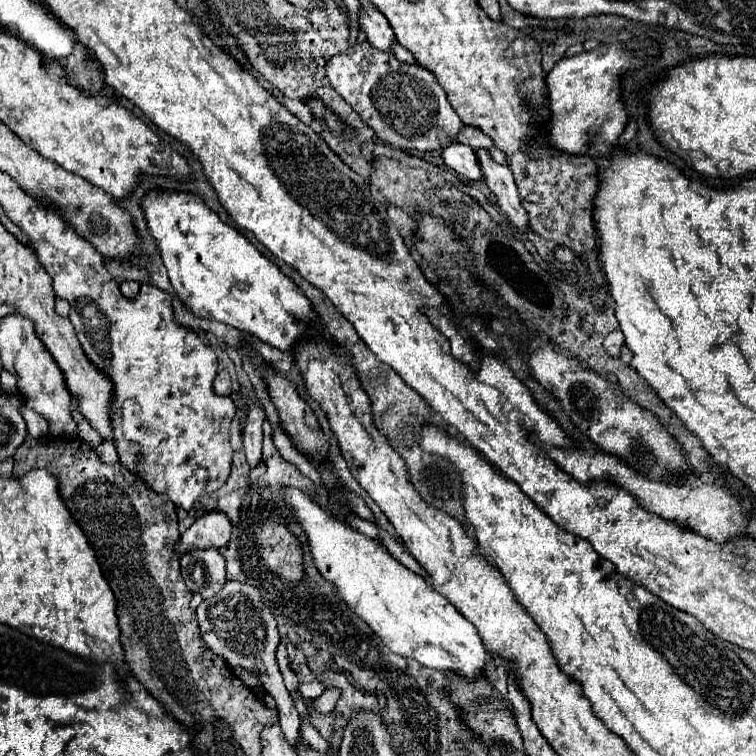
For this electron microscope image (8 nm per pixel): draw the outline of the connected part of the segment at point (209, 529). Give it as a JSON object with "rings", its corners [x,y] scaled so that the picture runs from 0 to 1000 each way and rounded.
{"rings":[[[274,677],[263,683],[255,696],[239,706],[229,733],[242,735],[255,725],[298,725],[306,704],[306,690],[295,677]]]}

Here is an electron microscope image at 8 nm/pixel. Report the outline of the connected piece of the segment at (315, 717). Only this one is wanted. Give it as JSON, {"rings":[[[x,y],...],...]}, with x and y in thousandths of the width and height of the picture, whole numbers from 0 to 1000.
{"rings":[[[409,939],[409,947],[411,947],[411,958],[425,968],[425,974],[427,976],[438,976],[438,958],[440,958],[440,944],[433,944],[433,947],[427,947],[427,944],[419,944],[417,939]]]}

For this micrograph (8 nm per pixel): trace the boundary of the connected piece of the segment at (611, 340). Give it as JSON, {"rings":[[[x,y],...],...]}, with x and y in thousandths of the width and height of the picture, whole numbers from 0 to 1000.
{"rings":[[[811,437],[803,447],[800,447],[800,452],[798,452],[798,460],[808,468],[808,471],[819,471],[819,466],[821,466],[821,460],[824,460],[824,455],[827,455],[827,450],[824,450],[827,444],[821,444],[821,439],[819,437]]]}

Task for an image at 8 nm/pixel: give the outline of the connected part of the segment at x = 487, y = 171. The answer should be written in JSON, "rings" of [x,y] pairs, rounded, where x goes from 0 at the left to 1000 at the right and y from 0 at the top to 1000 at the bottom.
{"rings":[[[634,196],[631,198],[631,209],[634,209],[636,228],[642,233],[644,246],[657,259],[660,275],[671,283],[676,296],[681,296],[684,302],[694,304],[694,299],[697,299],[697,280],[689,275],[687,254],[684,254],[684,246],[681,246],[681,238],[679,238],[679,228],[671,220],[657,217],[649,209],[644,196]]]}

